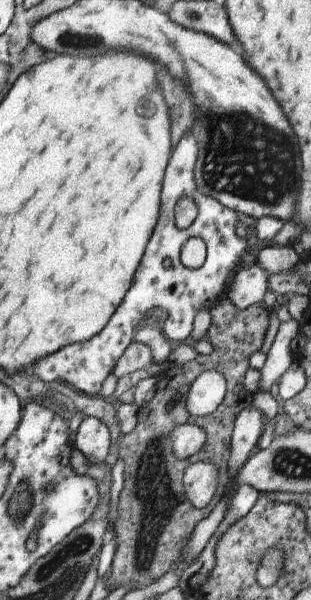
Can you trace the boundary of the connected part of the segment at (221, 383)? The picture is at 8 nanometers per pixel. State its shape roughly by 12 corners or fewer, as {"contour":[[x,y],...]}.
{"contour":[[216,370],[203,372],[190,387],[187,409],[208,416],[226,396]]}

